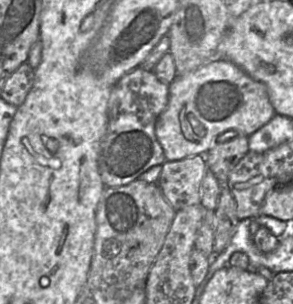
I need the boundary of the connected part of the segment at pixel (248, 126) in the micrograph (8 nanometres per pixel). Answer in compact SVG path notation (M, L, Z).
M225 59L206 63L169 84L169 100L155 124L166 161L205 155L217 143L240 135L249 137L275 115L267 88Z

